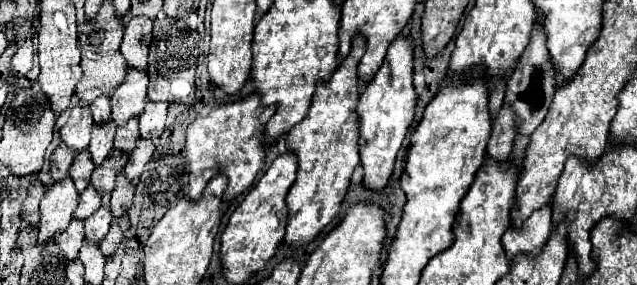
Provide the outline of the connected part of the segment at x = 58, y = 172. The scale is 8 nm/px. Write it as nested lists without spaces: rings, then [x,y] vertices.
[[[60,145],[52,157],[50,157],[50,175],[54,181],[62,181],[68,175],[68,169],[74,161],[76,153],[72,149],[66,149],[66,145]]]

